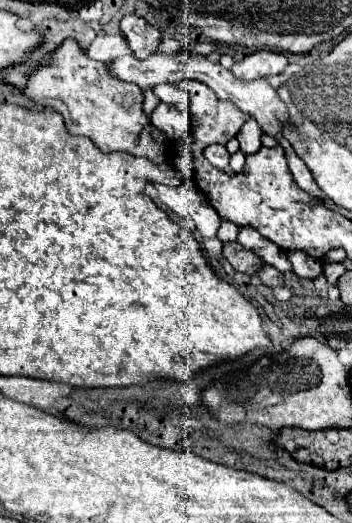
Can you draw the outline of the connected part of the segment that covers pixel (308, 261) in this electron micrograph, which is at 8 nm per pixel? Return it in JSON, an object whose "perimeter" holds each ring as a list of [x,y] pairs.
{"perimeter":[[[289,252],[289,262],[293,264],[293,272],[301,278],[309,278],[309,280],[315,280],[323,274],[323,266],[319,260],[311,258],[309,254],[303,254],[303,252]]]}

